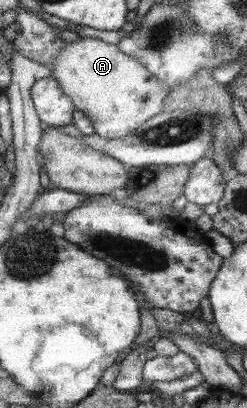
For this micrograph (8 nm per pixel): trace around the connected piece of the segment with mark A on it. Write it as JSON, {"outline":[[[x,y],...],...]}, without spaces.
{"outline":[[[79,37],[69,42],[50,68],[63,90],[70,95],[75,106],[83,110],[104,139],[121,139],[143,128],[147,121],[165,112],[171,90],[139,59],[125,54],[116,44],[91,37]]]}

